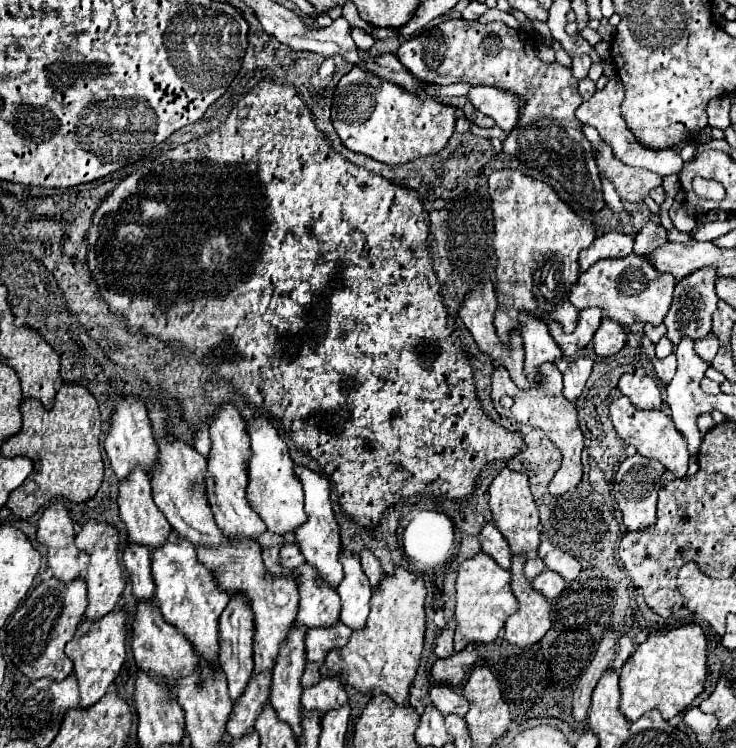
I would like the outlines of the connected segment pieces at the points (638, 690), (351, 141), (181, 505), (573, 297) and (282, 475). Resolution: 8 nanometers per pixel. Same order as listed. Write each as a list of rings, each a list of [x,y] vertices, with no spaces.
[[[697,623],[649,635],[621,669],[621,713],[629,721],[637,721],[649,709],[659,709],[663,719],[685,711],[705,687],[705,657],[707,641]]]
[[[353,67],[337,83],[331,119],[347,149],[387,165],[397,165],[441,151],[453,135],[457,117],[451,105],[443,105],[435,99],[427,99],[425,103],[417,95],[405,93],[399,85],[379,77],[365,77],[361,67]]]
[[[149,403],[149,417],[153,423],[155,441],[159,443],[161,457],[159,467],[151,473],[151,485],[153,485],[153,501],[163,511],[167,521],[183,539],[191,541],[195,547],[219,547],[227,543],[219,527],[215,527],[215,519],[211,515],[211,505],[207,499],[207,459],[199,455],[191,445],[185,445],[183,441],[173,441],[171,437],[163,437],[167,425],[165,425],[165,409],[159,403]]]
[[[631,253],[623,259],[603,259],[579,275],[577,285],[573,285],[569,301],[577,309],[599,307],[605,317],[621,323],[623,327],[631,323],[653,323],[659,325],[669,311],[671,295],[675,291],[675,279],[669,273],[655,271],[655,265],[639,253]]]
[[[265,417],[251,421],[247,431],[253,449],[253,455],[249,459],[249,503],[261,515],[269,531],[279,535],[293,533],[307,521],[307,517],[303,511],[303,485],[299,485],[299,479],[295,477],[295,463],[289,455],[287,443],[279,437],[279,431]]]

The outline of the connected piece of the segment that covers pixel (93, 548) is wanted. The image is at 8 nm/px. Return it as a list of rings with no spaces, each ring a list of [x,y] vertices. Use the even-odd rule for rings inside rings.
[[[87,521],[81,531],[77,533],[75,537],[75,543],[81,551],[87,551],[91,555],[91,561],[87,565],[87,571],[85,571],[85,581],[87,581],[87,599],[89,599],[89,605],[87,605],[87,613],[85,617],[87,619],[99,619],[103,615],[107,615],[109,611],[113,611],[119,595],[123,593],[125,589],[125,577],[123,577],[123,569],[119,565],[119,543],[121,543],[121,537],[119,537],[119,529],[109,525],[109,523],[101,523],[101,521]]]

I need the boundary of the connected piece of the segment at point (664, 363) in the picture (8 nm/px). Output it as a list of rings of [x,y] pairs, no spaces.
[[[671,353],[671,355],[665,357],[665,359],[653,359],[653,365],[655,365],[655,373],[657,373],[659,381],[667,383],[667,381],[673,379],[673,375],[675,375],[677,371],[676,355]]]

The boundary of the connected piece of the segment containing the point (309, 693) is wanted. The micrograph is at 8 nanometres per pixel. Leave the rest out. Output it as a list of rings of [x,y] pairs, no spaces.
[[[321,679],[317,685],[303,691],[301,703],[309,711],[317,711],[319,715],[325,715],[327,711],[335,711],[343,705],[347,705],[347,693],[339,679]]]

